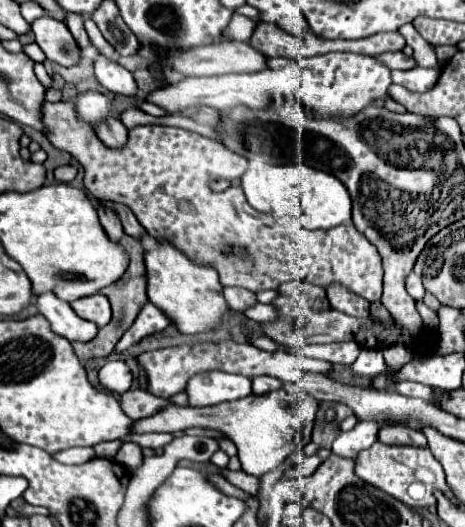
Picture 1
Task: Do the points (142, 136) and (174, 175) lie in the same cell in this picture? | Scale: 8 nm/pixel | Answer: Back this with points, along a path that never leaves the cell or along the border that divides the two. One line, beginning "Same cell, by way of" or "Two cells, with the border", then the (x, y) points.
Same cell, by way of (152, 180)

